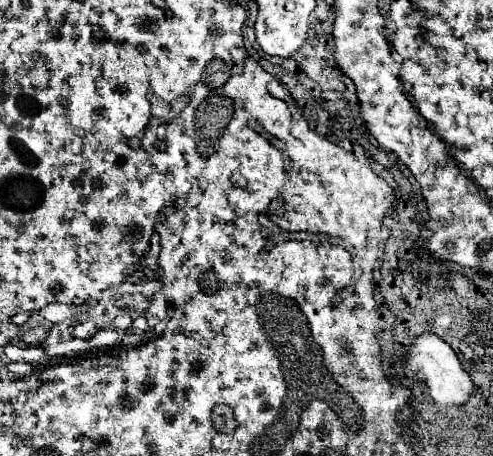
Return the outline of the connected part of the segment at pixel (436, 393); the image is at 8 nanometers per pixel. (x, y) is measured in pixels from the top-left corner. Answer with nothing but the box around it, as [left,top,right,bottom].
[404,334,474,408]

